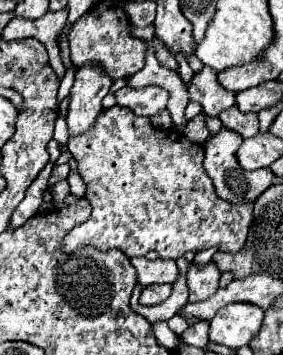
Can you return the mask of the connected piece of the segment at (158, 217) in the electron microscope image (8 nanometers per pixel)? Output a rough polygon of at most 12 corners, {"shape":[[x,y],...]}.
{"shape":[[128,108],[68,150],[92,214],[62,242],[180,258],[244,248],[204,150]]}

